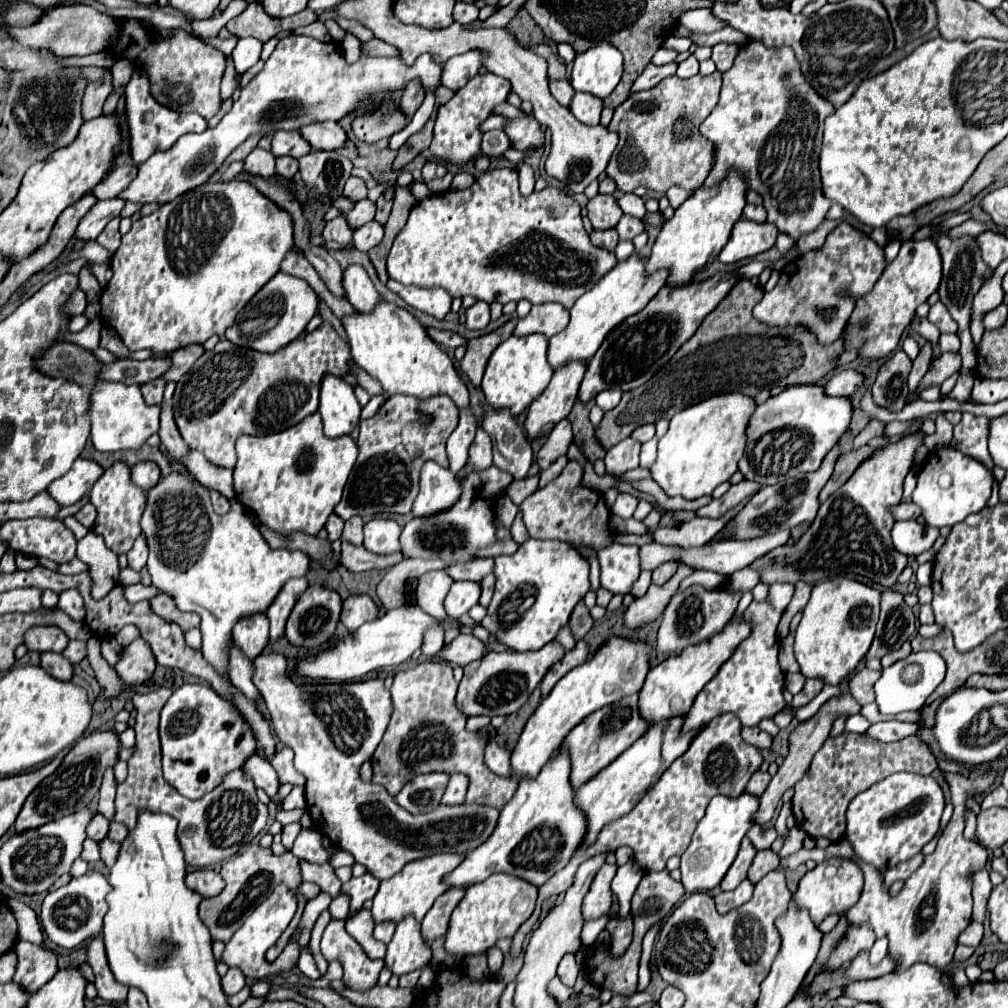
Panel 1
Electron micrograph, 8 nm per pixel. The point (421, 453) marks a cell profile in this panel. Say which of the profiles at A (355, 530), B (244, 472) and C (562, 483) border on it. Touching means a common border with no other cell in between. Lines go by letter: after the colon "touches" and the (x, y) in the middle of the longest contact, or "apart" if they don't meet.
A: touches (355, 515)
B: touches (348, 476)
C: apart

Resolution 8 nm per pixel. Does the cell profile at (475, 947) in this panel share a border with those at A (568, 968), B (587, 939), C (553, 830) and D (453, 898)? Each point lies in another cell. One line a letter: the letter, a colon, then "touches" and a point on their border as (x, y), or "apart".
A: apart
B: apart
C: touches (507, 874)
D: touches (452, 912)

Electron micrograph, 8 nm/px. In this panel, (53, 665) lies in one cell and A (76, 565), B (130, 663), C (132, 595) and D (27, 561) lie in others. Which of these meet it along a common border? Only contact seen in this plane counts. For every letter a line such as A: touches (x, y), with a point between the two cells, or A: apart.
A: apart
B: apart
C: apart
D: apart

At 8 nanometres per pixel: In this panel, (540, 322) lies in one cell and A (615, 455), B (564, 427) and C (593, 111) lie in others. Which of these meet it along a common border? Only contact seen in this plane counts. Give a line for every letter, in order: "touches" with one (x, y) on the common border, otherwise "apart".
A: apart
B: apart
C: apart

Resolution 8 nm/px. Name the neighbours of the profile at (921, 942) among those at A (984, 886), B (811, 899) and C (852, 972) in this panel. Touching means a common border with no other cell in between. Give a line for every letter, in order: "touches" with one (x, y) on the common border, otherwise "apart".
A: touches (971, 891)
B: touches (857, 866)
C: touches (894, 961)

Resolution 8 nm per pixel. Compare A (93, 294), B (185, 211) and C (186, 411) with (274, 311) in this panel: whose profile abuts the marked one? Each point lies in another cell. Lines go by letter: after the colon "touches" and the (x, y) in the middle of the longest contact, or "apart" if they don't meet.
A: apart
B: touches (250, 300)
C: touches (258, 350)

